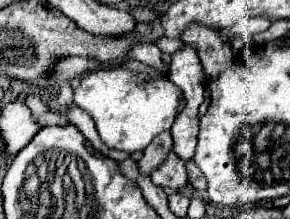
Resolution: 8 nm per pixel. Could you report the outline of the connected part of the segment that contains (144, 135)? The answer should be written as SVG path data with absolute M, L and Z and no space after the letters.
M125 69L91 71L75 89L75 105L95 121L97 133L105 147L125 151L129 155L143 151L155 135L171 129L179 99L181 89L177 89L171 81L155 81L145 73L133 73Z

